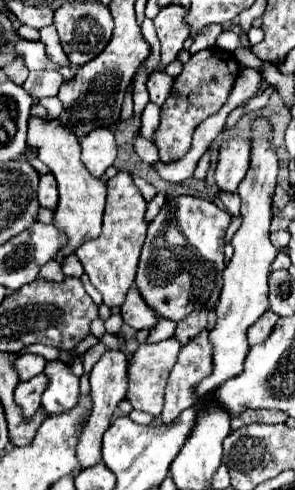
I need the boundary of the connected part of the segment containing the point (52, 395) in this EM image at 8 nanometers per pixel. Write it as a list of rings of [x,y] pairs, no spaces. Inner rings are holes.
[[[60,360],[50,362],[44,374],[48,374],[50,384],[48,390],[42,394],[42,408],[50,414],[72,410],[80,398],[80,380]]]

